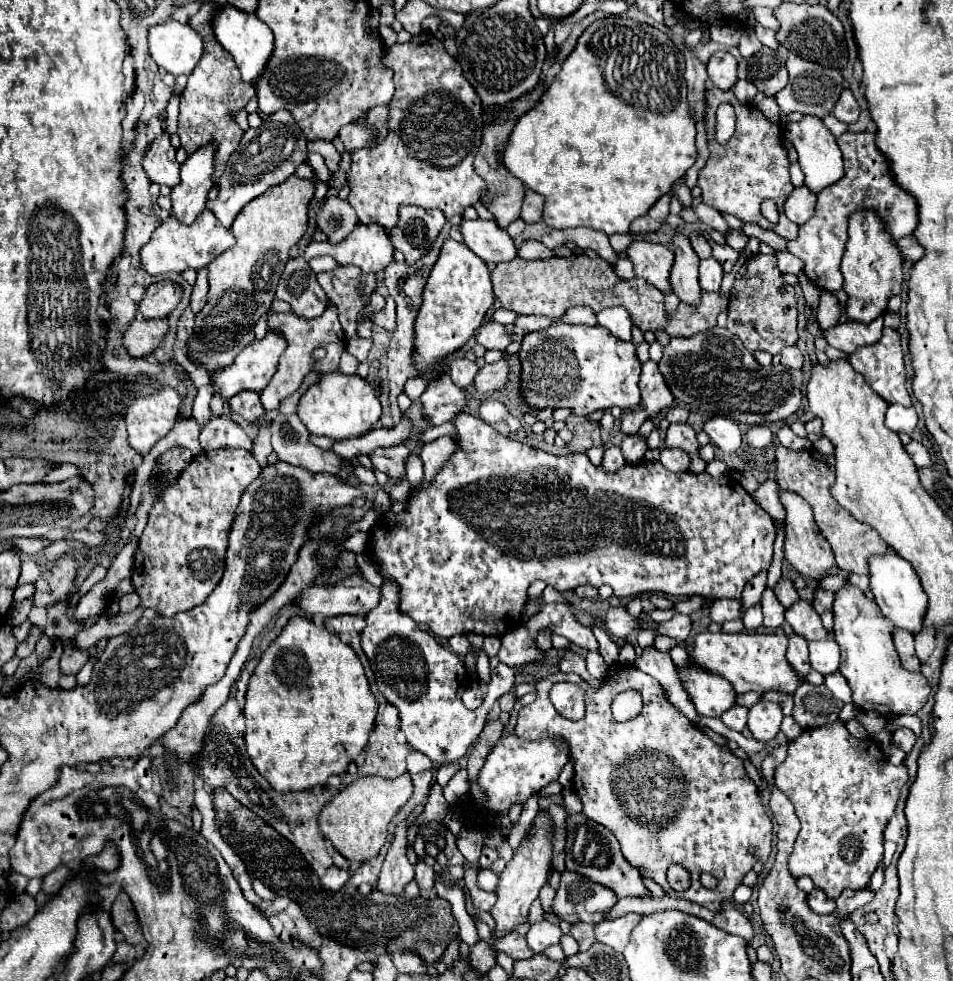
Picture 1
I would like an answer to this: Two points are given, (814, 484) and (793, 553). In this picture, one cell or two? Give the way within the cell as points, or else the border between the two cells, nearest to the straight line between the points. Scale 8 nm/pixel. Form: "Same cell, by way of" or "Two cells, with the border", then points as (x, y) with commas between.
Two cells, with the border (779, 490), (793, 491), (810, 505), (816, 525), (819, 527), (821, 534), (826, 538), (826, 541), (831, 545), (836, 566)

